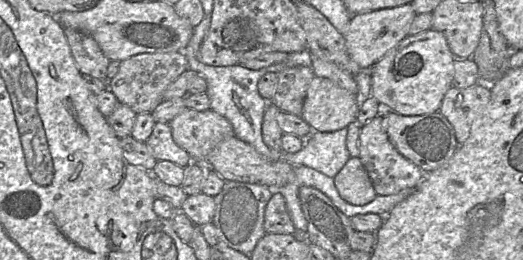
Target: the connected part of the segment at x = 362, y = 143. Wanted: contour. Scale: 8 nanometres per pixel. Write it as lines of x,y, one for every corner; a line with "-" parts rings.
380,114
361,127
359,146
359,158
373,183
376,194
379,196
394,195
403,189
415,187
425,177
425,173
405,158
391,143
383,126
383,116

